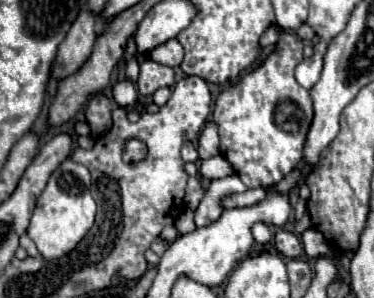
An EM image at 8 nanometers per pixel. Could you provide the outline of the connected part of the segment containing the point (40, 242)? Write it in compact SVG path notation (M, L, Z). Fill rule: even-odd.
M71 158L61 162L59 168L51 174L43 194L37 198L37 206L33 210L31 224L27 228L29 238L35 242L43 258L51 260L69 254L93 226L97 206L91 196L89 184L91 184L89 170L83 164L73 162Z

